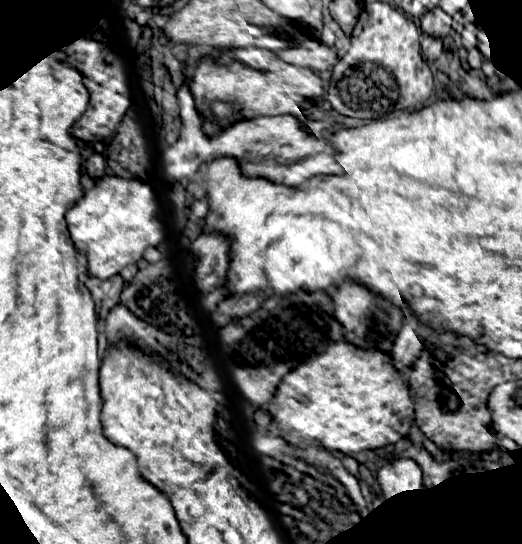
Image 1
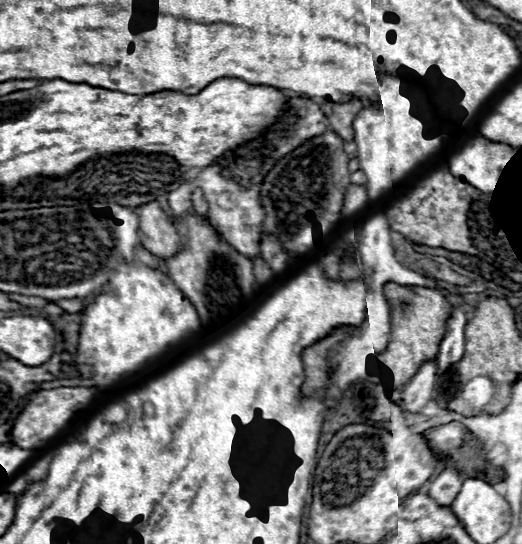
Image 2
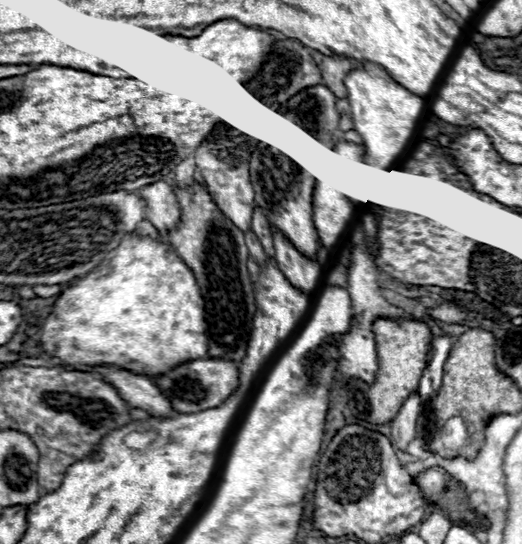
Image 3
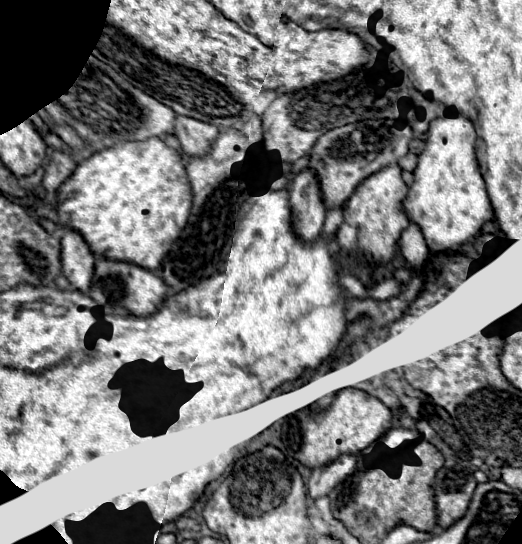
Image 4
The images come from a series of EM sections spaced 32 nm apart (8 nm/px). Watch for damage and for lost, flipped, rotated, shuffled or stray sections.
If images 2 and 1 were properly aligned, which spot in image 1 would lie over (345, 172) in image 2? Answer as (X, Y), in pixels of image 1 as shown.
(148, 268)

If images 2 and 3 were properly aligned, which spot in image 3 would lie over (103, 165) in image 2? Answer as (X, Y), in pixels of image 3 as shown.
(108, 153)

